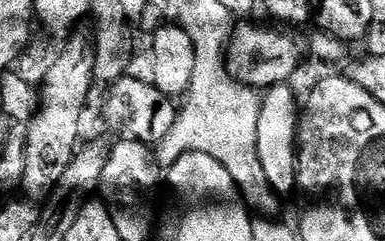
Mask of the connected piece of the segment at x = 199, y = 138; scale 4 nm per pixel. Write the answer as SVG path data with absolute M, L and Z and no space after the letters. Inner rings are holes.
M224 43L213 48L213 61L205 64L205 52L195 54L195 74L189 90L180 105L175 124L163 136L160 150L169 152L168 159L174 161L188 152L202 152L215 158L231 174L241 194L242 201L254 213L265 218L278 215L282 197L273 189L259 160L259 114L262 93L247 84L233 79L225 63L227 51Z

